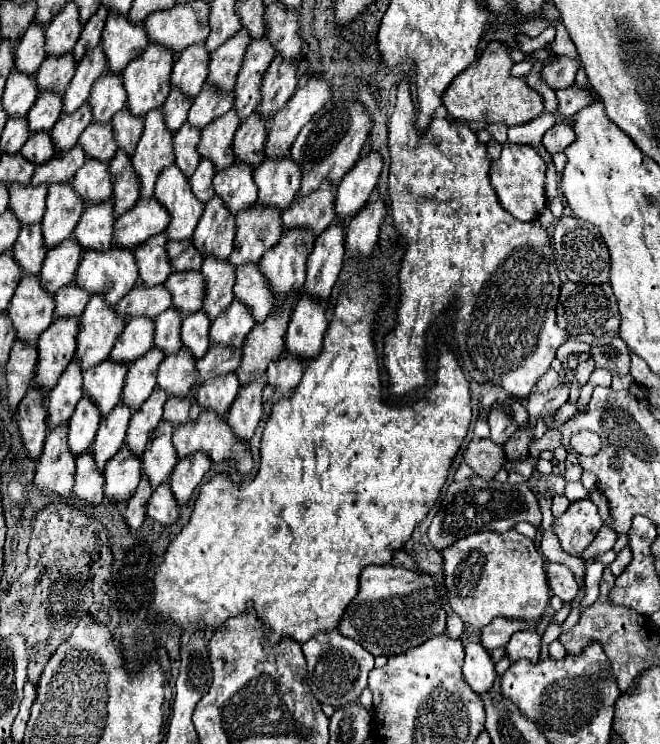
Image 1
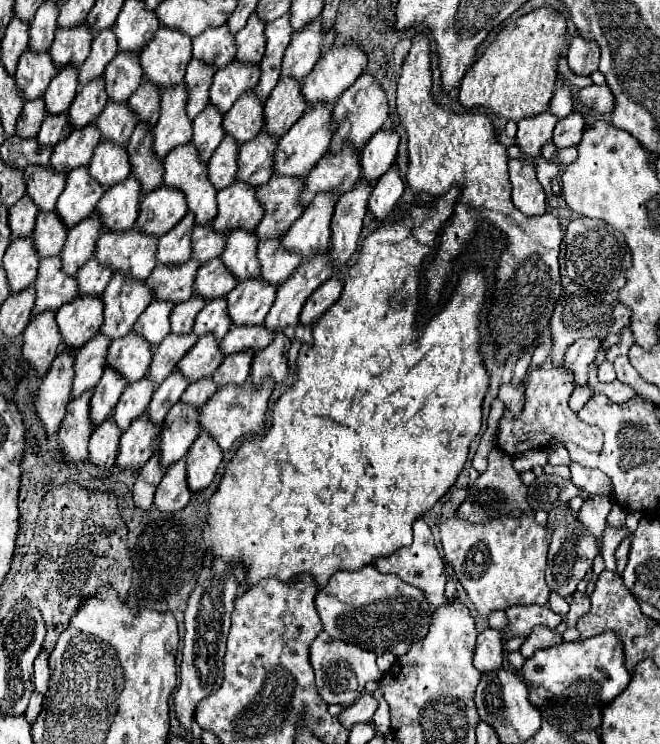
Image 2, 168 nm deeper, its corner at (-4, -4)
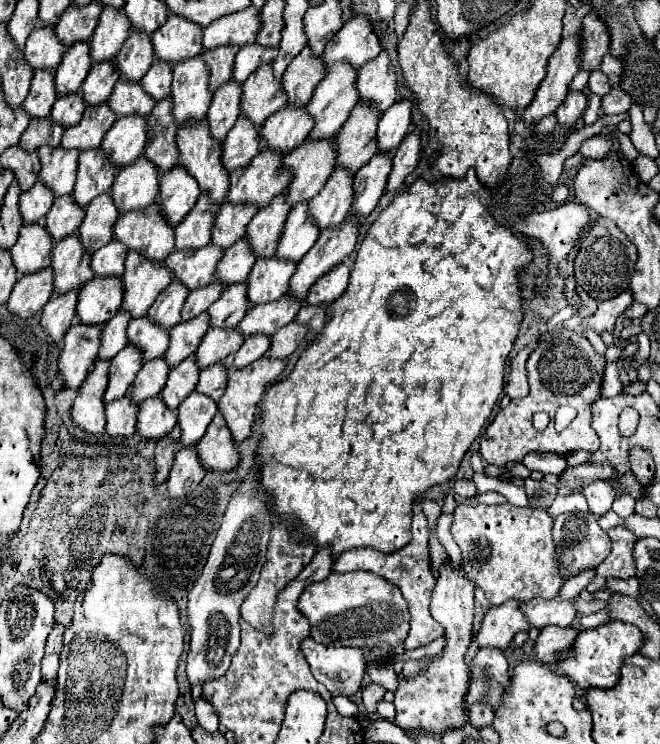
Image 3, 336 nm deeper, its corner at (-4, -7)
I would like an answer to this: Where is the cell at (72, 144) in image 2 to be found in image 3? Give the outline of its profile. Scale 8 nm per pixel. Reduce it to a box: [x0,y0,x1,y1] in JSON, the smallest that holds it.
[62,102,116,150]

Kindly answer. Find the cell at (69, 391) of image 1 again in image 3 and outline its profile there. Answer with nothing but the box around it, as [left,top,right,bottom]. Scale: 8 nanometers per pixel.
[98,310,130,360]

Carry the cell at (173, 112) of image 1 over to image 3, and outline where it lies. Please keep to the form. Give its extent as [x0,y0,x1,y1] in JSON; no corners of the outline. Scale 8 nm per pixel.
[204,46,240,90]

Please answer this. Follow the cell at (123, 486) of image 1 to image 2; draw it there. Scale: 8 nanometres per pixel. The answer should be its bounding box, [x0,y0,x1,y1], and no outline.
[116,415,160,471]

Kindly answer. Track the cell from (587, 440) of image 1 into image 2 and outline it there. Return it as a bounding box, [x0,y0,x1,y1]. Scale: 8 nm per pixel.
[498,365,602,457]

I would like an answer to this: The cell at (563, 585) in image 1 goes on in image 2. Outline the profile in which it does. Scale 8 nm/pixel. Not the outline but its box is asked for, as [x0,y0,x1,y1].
[546,505,598,597]

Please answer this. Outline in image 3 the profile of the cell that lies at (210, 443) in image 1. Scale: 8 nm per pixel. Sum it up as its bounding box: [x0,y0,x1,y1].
[218,356,288,444]

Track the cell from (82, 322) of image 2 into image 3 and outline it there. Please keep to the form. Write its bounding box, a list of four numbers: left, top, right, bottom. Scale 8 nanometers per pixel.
[78,276,122,324]

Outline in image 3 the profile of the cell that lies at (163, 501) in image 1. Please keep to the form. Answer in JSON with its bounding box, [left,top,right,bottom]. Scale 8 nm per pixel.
[166,446,206,498]

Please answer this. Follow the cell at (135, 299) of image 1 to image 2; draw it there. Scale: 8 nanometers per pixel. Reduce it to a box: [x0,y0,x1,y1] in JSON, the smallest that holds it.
[146,259,200,303]

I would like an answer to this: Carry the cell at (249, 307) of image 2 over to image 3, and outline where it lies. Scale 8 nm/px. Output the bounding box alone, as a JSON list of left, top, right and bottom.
[248,258,296,306]

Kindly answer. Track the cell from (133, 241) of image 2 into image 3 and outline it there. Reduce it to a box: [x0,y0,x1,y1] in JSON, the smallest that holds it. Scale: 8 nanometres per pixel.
[114,204,174,260]

